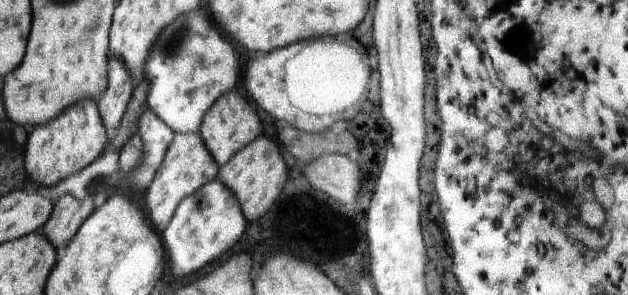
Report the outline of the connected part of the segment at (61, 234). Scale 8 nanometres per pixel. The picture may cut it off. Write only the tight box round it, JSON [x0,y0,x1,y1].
[43,192,94,248]

